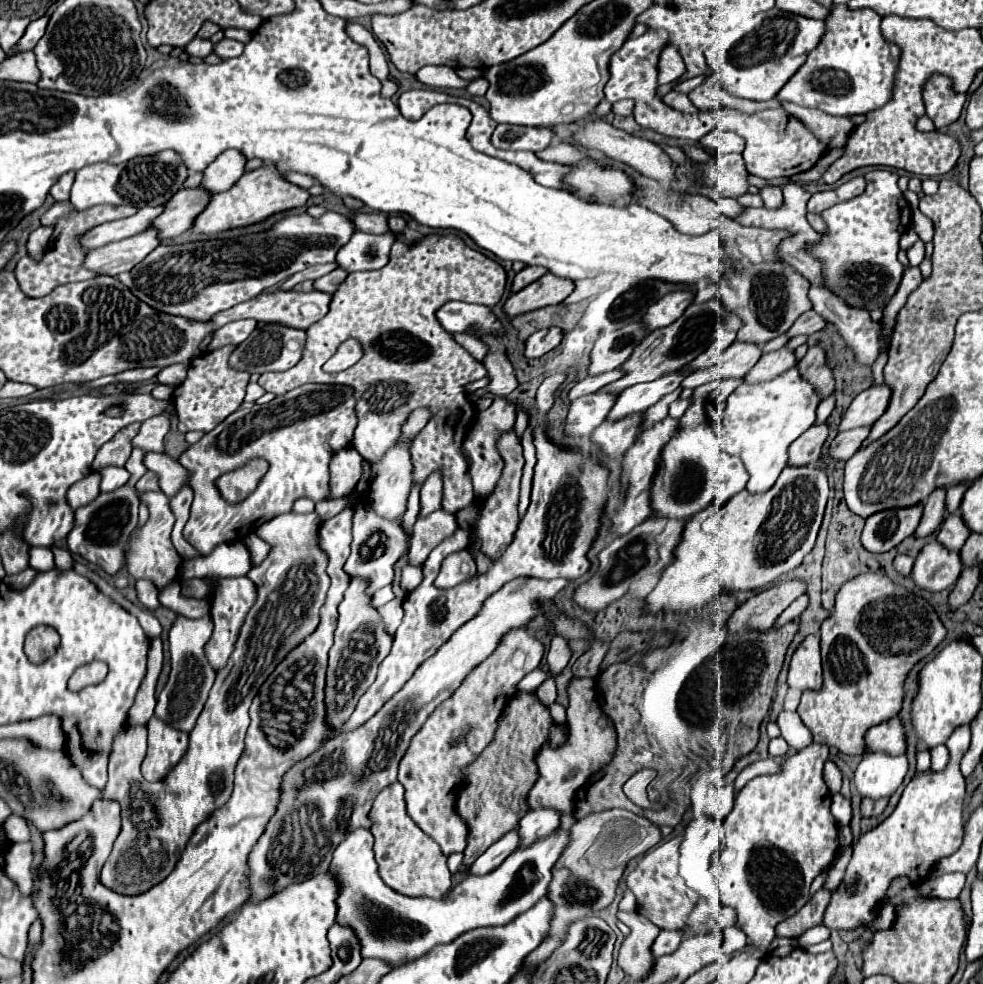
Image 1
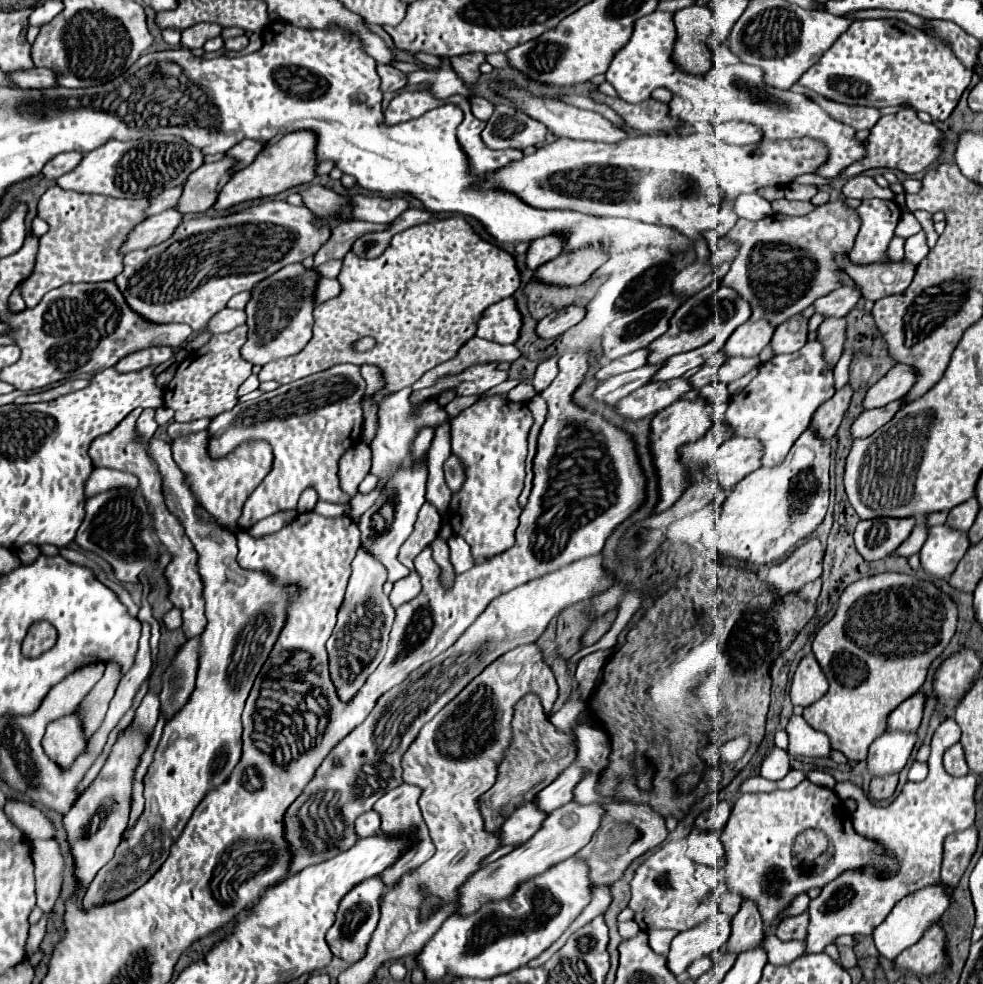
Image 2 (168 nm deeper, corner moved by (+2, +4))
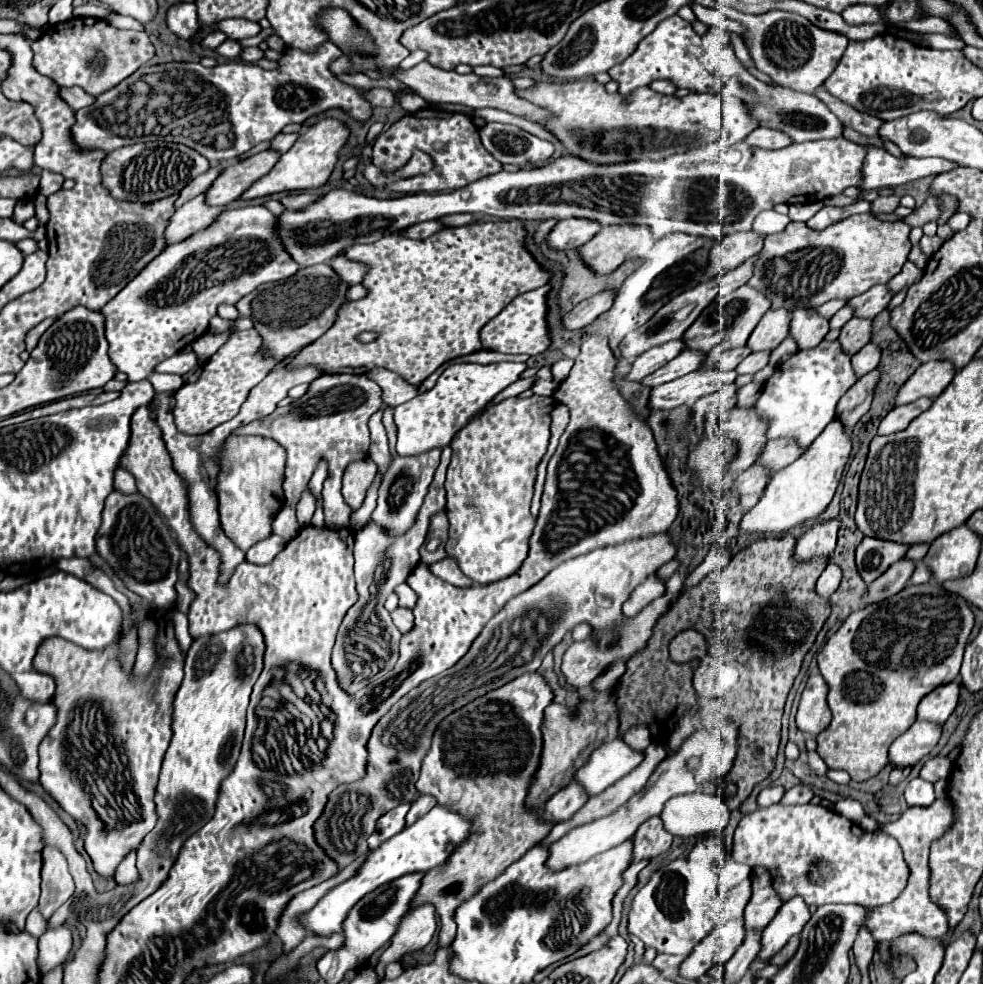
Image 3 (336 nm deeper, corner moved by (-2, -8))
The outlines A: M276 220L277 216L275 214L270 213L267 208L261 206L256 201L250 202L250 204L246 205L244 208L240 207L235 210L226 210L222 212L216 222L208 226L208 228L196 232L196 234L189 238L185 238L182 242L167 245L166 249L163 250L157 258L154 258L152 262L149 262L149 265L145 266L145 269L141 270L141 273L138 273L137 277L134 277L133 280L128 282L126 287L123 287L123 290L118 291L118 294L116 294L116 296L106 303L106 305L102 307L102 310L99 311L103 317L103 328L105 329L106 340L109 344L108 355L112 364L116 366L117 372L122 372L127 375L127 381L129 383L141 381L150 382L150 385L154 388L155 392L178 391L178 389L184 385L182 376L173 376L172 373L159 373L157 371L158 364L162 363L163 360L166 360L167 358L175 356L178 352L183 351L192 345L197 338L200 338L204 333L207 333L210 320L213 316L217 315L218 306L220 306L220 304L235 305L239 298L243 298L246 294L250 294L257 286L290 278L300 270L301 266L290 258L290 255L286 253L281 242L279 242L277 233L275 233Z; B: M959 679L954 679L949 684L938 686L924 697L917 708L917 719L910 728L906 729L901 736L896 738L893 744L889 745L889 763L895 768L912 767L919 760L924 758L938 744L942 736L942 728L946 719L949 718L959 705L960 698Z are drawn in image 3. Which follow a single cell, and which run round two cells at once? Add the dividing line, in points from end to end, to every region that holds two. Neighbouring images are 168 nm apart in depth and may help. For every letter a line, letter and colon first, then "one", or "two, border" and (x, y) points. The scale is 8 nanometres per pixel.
A: one
B: two, border (917, 719), (921, 718), (943, 724)

